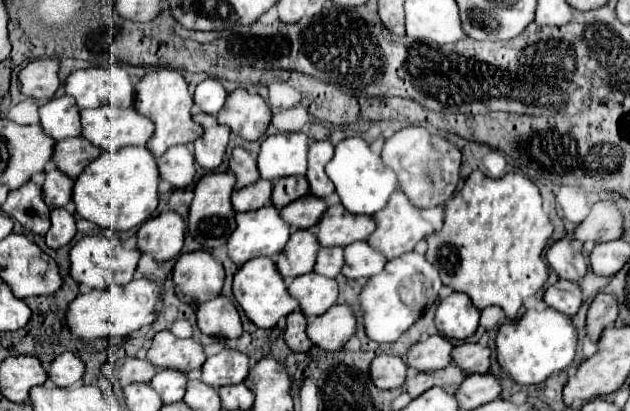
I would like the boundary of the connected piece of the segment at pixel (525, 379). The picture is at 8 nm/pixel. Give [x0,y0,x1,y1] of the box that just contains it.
[496,308,578,386]

